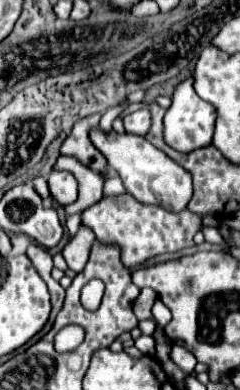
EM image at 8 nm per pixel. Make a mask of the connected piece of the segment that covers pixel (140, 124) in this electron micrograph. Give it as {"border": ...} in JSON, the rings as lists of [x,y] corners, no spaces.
{"border":[[[139,109],[139,111],[135,111],[135,113],[129,113],[129,115],[123,119],[123,125],[125,125],[125,131],[127,131],[127,133],[145,135],[145,133],[149,131],[149,125],[151,125],[149,111],[147,111],[147,109]]]}

